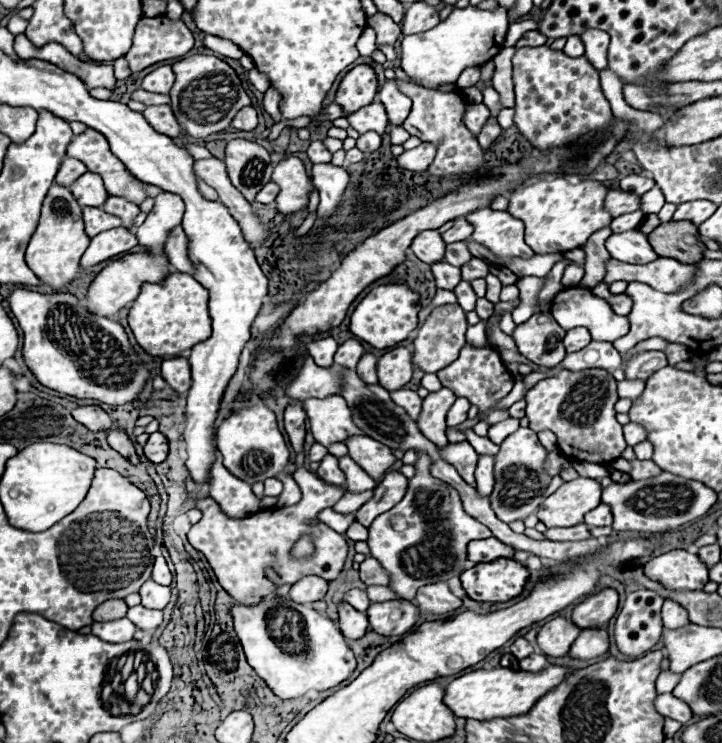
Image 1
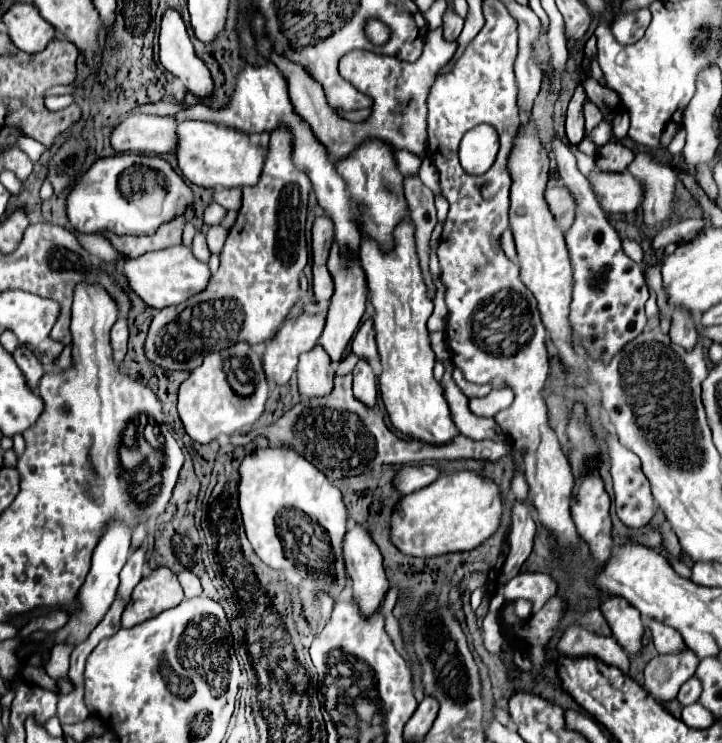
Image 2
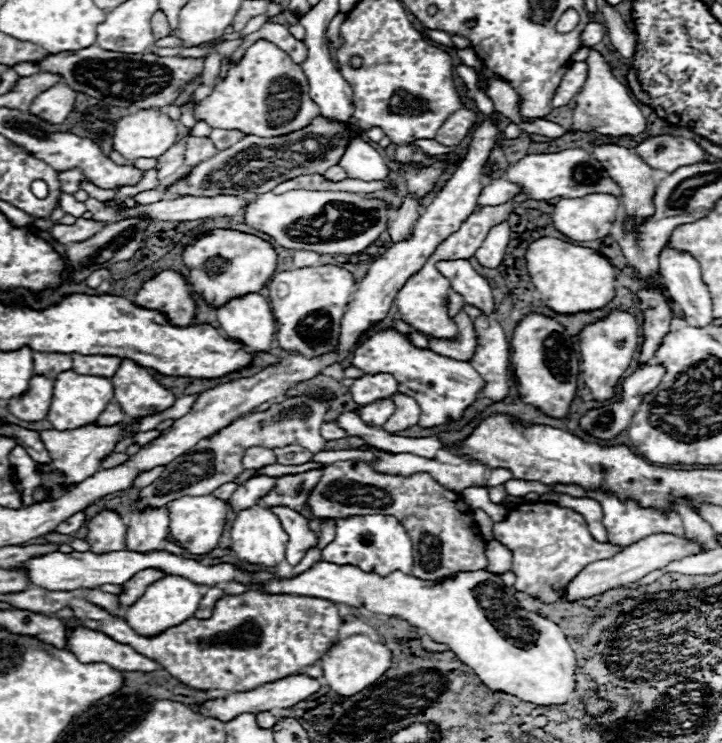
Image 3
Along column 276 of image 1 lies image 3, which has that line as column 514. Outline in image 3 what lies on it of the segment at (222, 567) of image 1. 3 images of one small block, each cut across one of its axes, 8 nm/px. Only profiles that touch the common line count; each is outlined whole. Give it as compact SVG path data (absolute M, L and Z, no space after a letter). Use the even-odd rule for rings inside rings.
M532 502L512 508L502 522L494 524L494 538L512 552L512 572L516 574L514 588L538 596L544 604L550 604L550 588L560 590L588 564L612 558L620 552L620 548L610 542L596 542L582 514L558 506L556 502Z

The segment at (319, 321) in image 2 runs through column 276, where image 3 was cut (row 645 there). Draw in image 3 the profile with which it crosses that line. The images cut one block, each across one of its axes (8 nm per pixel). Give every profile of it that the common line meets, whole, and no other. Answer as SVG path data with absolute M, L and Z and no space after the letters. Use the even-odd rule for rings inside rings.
M356 634L356 636L348 636L348 638L336 642L332 646L332 650L328 650L328 654L324 654L324 658L320 658L320 666L324 672L326 684L334 692L338 692L340 696L352 696L356 692L368 688L370 684L374 684L384 674L384 670L390 668L390 660L392 660L392 654L384 644L372 642L364 634Z

